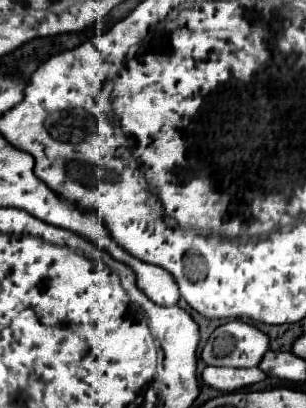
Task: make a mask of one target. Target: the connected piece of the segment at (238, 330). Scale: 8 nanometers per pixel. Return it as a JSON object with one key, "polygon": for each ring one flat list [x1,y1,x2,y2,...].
{"polygon":[[245,321,217,327,203,347,201,359,215,367,257,367,269,349,269,337]]}

